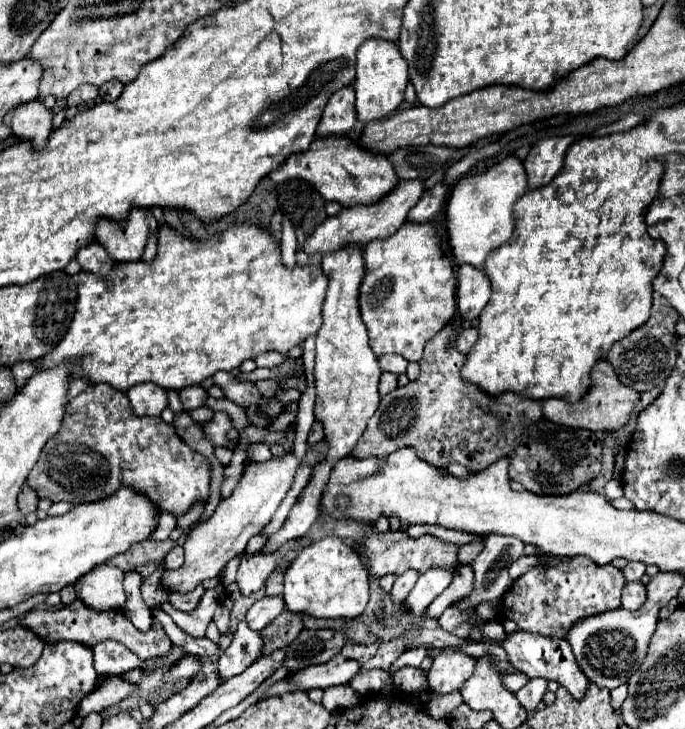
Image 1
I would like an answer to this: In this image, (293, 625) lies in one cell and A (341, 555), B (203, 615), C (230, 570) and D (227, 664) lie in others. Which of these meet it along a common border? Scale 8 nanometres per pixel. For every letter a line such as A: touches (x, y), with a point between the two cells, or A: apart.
A: touches (294, 611)
B: apart
C: apart
D: touches (262, 643)

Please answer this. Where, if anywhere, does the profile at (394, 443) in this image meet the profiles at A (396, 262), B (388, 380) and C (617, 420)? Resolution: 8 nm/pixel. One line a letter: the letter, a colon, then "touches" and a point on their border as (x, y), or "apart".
A: touches (429, 340)
B: touches (389, 392)
C: touches (541, 408)

